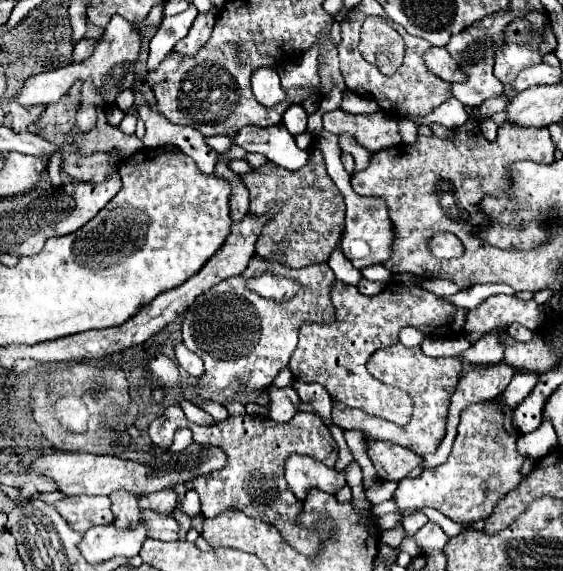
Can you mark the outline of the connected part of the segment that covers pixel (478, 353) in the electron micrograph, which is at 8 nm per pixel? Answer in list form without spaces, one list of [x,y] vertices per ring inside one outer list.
[[[495,328],[491,334],[485,334],[479,342],[469,346],[459,358],[473,362],[473,364],[495,364],[503,360],[503,348],[501,348],[501,332],[507,328]]]

